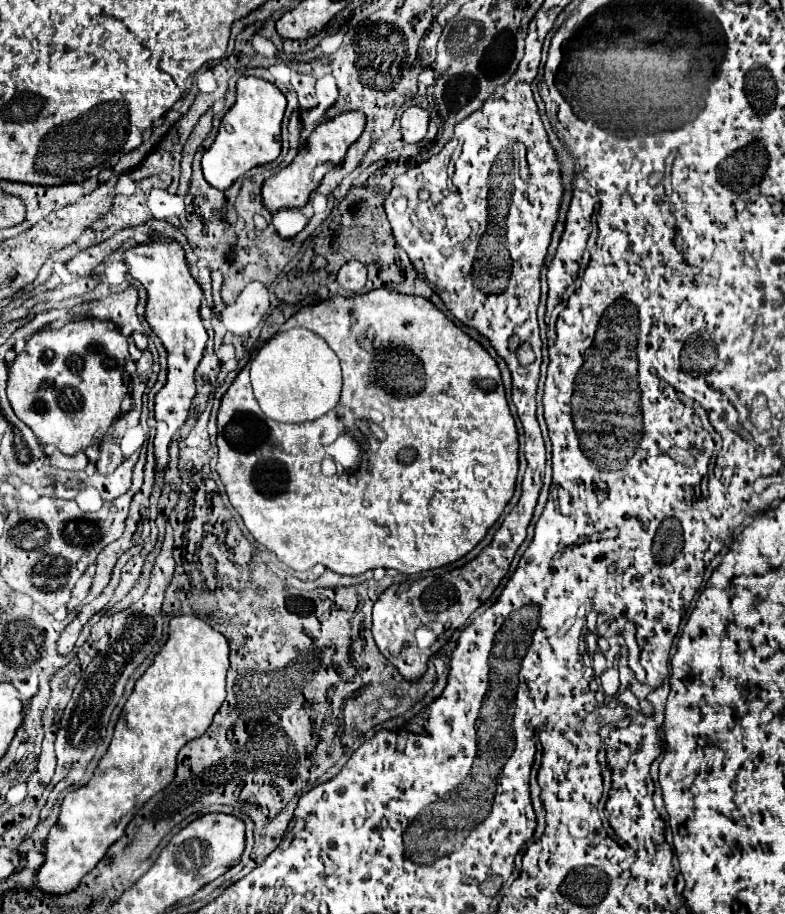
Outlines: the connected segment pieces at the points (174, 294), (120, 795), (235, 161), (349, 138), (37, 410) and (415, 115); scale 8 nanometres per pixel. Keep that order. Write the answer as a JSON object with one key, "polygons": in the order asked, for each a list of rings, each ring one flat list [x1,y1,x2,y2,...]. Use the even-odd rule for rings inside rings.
{"polygons":[[[154,232,148,242,126,250,124,262,128,266,128,274,134,280,138,280,148,292,146,322,150,324,154,334,162,340,168,352,168,382,154,398,154,418,156,418,154,454,156,454,156,468,162,472,168,466,170,440,174,432,188,418,190,402,196,394,194,370,202,358,202,352,208,340,208,334,202,326,202,318,198,312,202,304,202,290,190,274,182,246,166,234]],[[176,616,170,620,168,640,162,646,162,650,156,654,152,666,136,682,134,692,122,710,122,718,118,718,108,752,104,754,98,768,94,770,92,780,80,790,66,794,62,802,60,818,52,826,46,840,46,848,44,848,46,860,36,874,36,884,46,894,54,896,54,894,72,892,82,880,82,876,86,876,106,854,108,846,112,846,124,834,124,828,134,818,138,808,144,802,148,802,156,792,166,788,168,782,172,782,176,772,178,750,186,742,206,732,214,714,218,712,220,704,226,698,224,692,226,670,228,670,228,640,218,630,214,630,212,626,208,626,204,620,196,616]],[[240,78,236,104,224,114,214,144,202,156,202,172,210,186,228,190,236,178,246,174,254,166,274,162,282,150,282,118,286,98,270,82,262,78]],[[344,112,344,114,334,116,328,122,320,124,312,132,308,142,300,148,294,162,264,182,264,186,262,186,264,206,270,212,276,212,280,208,298,208,298,210,304,208,308,204,310,194,318,188,320,180,324,178,324,174,330,172,332,168,336,168,344,160,346,150,360,138,360,134,364,132,364,126,366,126,364,112]],[[86,318,64,324,60,330,44,330,32,336,16,356,8,376,8,400,14,414,36,434,42,444,54,444,62,454,76,454,92,444,100,444,112,422,120,416,120,402,128,394,124,368,128,360,128,338,104,320]],[[418,106,406,108,400,118,404,142,408,142,408,144,420,142,428,132,428,120,430,120,430,114,426,110,422,110]]]}

